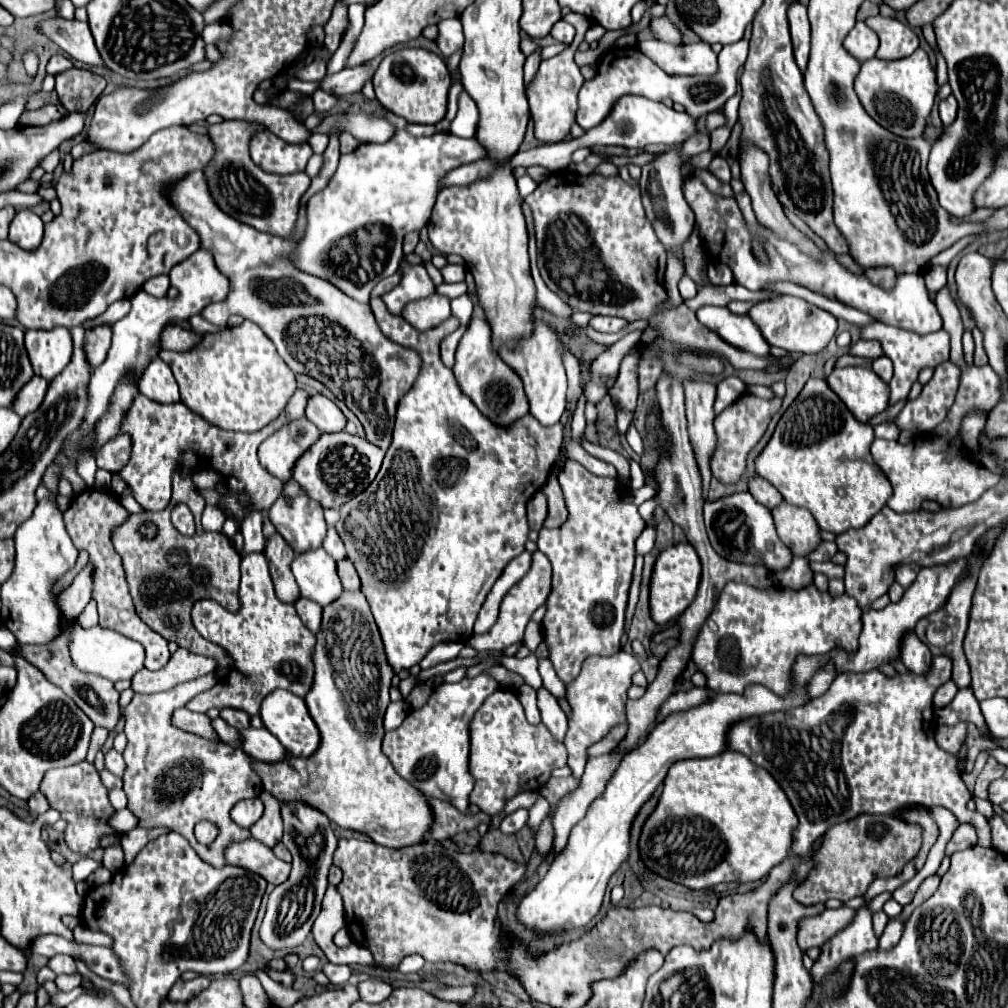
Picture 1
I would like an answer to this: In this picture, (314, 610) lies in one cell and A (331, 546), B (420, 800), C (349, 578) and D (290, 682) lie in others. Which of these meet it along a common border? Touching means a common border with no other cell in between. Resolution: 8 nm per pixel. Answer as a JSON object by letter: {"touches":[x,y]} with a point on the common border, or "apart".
{"A":"apart","B":{"touches":[321,620]},"C":"apart","D":{"touches":[302,621]}}

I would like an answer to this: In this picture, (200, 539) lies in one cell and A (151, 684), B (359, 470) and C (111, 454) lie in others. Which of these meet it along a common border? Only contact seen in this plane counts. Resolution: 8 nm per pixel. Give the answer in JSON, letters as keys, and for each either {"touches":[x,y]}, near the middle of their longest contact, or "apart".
{"A":{"touches":[200,655]},"B":"apart","C":"apart"}

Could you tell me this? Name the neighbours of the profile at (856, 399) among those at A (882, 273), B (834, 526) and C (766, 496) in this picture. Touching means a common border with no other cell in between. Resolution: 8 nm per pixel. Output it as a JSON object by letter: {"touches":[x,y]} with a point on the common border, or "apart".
{"A":"apart","B":{"touches":[844,403]},"C":"apart"}

